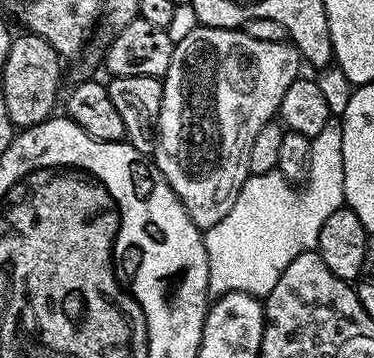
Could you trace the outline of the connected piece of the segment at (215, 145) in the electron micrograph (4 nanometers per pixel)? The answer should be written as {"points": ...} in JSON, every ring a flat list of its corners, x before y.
{"points":[[195,28,190,30,181,41,179,38,173,44,172,62,162,78,164,94,162,95,162,111,160,112,160,137,156,140,154,160,156,166,162,171,166,183,170,183,174,195,178,195,182,207,186,207,186,215,190,215,192,222,201,231,206,231,210,227,222,223,222,219,226,219,226,215,230,215,230,207,234,207,234,199,238,199,238,191,242,191,242,187,248,182,250,176,248,172,250,147,254,147,254,139,258,135,258,131,262,131,262,127,266,127,266,123,279,114,282,95,286,95,286,87,290,87,290,83,294,83,297,77,301,76,302,69,300,69,300,65,302,66,302,58,300,52,296,50,296,46,287,40,263,41,262,39,250,39,250,35,240,29]]}

